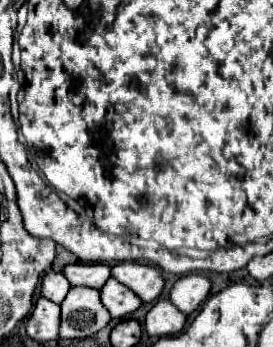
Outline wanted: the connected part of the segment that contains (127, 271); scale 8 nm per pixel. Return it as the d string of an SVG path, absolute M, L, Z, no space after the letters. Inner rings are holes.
M119 262L111 268L111 276L131 288L143 302L155 300L165 286L165 280L155 266L139 262Z

